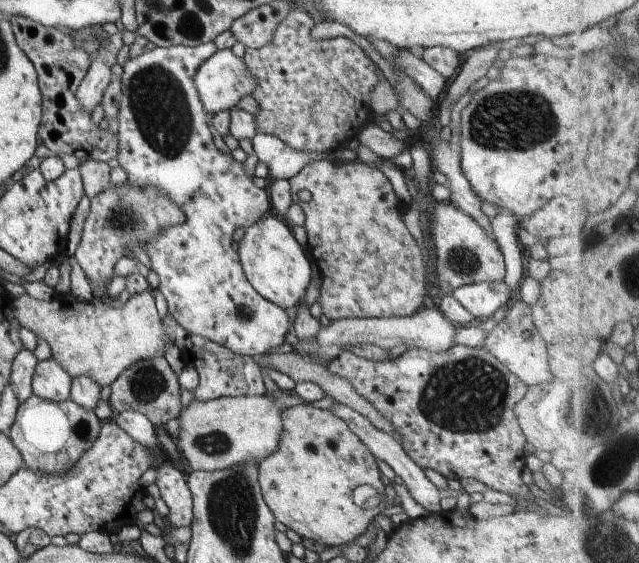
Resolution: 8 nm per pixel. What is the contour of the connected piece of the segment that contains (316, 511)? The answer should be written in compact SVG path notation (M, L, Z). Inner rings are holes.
M310 404L295 405L283 408L283 432L278 449L259 463L259 484L261 492L275 515L286 527L292 529L304 540L318 542L326 547L348 544L362 535L376 515L381 514L388 507L384 495L384 483L380 477L380 469L375 455L362 443L362 440L340 419L334 412L313 407ZM361 484L370 484L382 496L378 506L365 510L354 504L352 491Z

